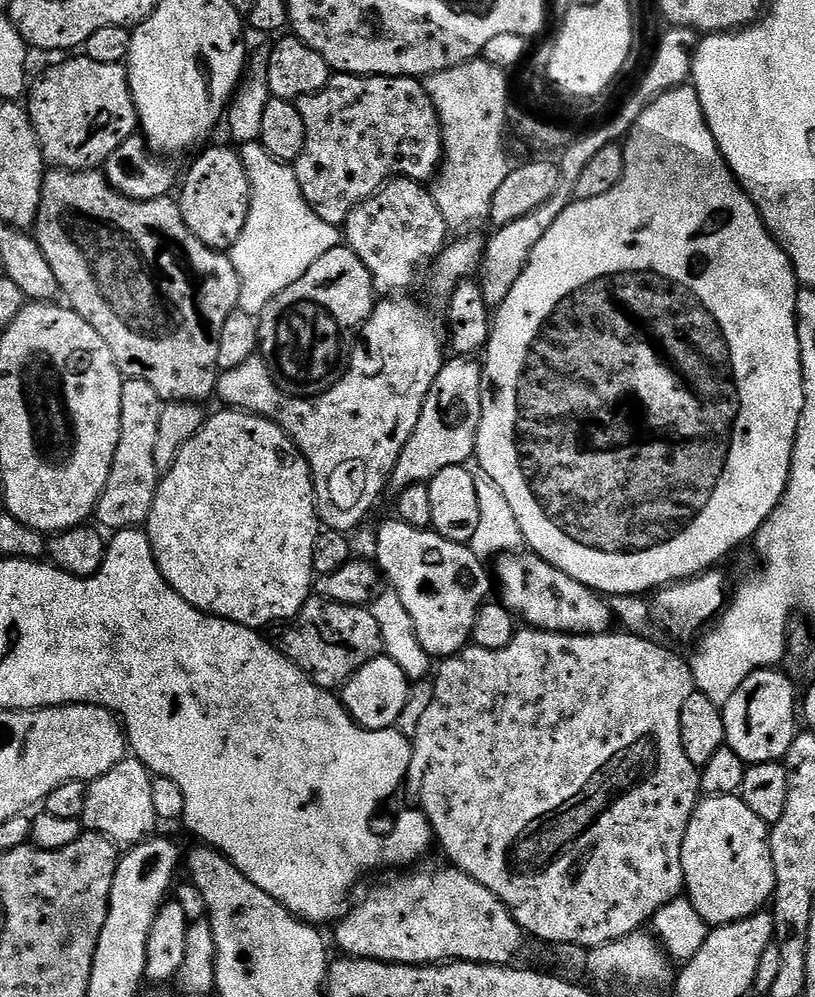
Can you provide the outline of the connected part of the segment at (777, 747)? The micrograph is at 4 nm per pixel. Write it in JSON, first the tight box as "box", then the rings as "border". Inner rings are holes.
{"box":[722,668,798,765],"border":[[[760,668],[751,672],[742,682],[742,686],[738,686],[734,694],[730,694],[728,701],[722,705],[722,711],[724,743],[730,750],[734,750],[734,754],[738,754],[738,758],[744,760],[745,765],[780,762],[790,750],[790,742],[794,742],[798,731],[798,688],[782,671],[776,668]]]}

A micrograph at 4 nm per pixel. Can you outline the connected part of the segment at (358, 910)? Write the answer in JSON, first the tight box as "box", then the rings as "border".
{"box":[335,866,526,966],"border":[[[447,866],[448,868],[424,868],[417,867],[415,870],[404,870],[399,874],[392,874],[389,880],[384,880],[381,884],[376,884],[364,896],[361,904],[353,903],[348,911],[344,913],[342,919],[335,925],[336,928],[336,944],[341,948],[345,957],[354,960],[381,960],[387,964],[446,964],[449,962],[459,962],[462,964],[498,964],[508,966],[513,963],[512,960],[524,948],[524,940],[526,941],[526,933],[524,929],[518,926],[518,922],[508,912],[508,908],[498,899],[490,890],[486,890],[486,886],[482,886],[478,882],[474,882],[474,878],[470,878],[465,872],[460,871],[455,866]]]}

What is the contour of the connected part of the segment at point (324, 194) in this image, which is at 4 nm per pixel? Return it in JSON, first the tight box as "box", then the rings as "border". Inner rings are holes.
{"box":[294,72,444,226],"border":[[[345,72],[332,74],[322,90],[301,98],[298,107],[302,122],[306,122],[306,146],[302,146],[302,154],[294,161],[296,177],[310,210],[314,210],[322,222],[343,226],[350,210],[373,196],[389,180],[403,178],[428,182],[440,170],[444,159],[440,119],[419,79],[411,76],[351,76]]]}

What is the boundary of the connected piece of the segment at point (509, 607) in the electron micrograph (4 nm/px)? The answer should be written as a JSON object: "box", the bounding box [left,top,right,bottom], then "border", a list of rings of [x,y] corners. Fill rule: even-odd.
{"box":[494,550,614,636],"border":[[[517,550],[495,557],[495,564],[494,580],[500,583],[499,603],[517,621],[525,620],[527,627],[539,628],[542,632],[562,632],[565,636],[601,636],[613,627],[614,613],[597,593],[562,574],[541,556]]]}

